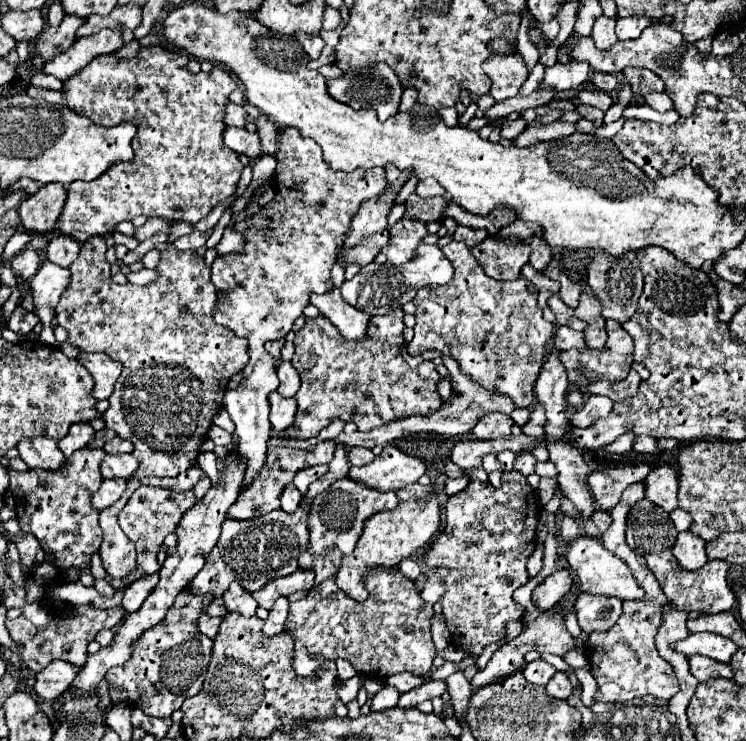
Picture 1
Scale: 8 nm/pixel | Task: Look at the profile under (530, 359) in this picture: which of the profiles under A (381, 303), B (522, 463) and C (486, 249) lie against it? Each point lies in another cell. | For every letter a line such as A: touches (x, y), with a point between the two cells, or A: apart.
A: touches (443, 283)
B: apart
C: touches (486, 273)

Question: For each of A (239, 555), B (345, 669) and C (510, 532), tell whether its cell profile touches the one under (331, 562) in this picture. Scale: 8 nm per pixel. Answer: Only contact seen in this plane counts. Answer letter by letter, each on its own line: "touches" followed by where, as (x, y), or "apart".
A: touches (298, 557)
B: apart
C: apart

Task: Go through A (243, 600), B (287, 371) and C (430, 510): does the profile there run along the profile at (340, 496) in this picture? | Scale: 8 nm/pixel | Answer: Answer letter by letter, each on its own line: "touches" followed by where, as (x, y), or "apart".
A: apart
B: apart
C: touches (363, 526)

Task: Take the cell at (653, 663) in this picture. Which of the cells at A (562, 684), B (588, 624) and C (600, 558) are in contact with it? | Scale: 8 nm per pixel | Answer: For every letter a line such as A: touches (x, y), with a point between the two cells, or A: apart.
A: apart
B: touches (614, 622)
C: touches (628, 567)

